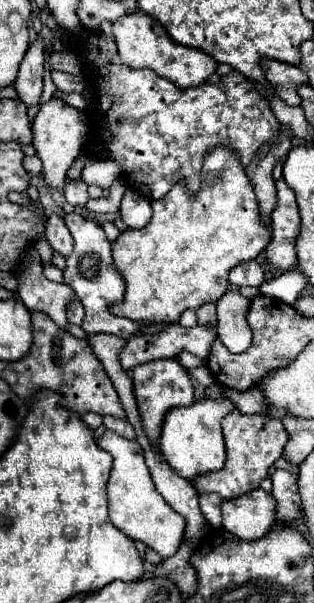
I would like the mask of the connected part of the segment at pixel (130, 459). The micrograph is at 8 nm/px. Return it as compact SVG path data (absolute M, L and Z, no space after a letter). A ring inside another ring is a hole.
M105 431L105 435L97 439L97 445L113 457L113 469L107 483L111 523L121 529L129 539L141 541L147 547L155 549L163 559L175 555L185 537L185 519L177 511L173 511L167 501L157 493L151 481L151 473L145 465L141 445L113 431Z

